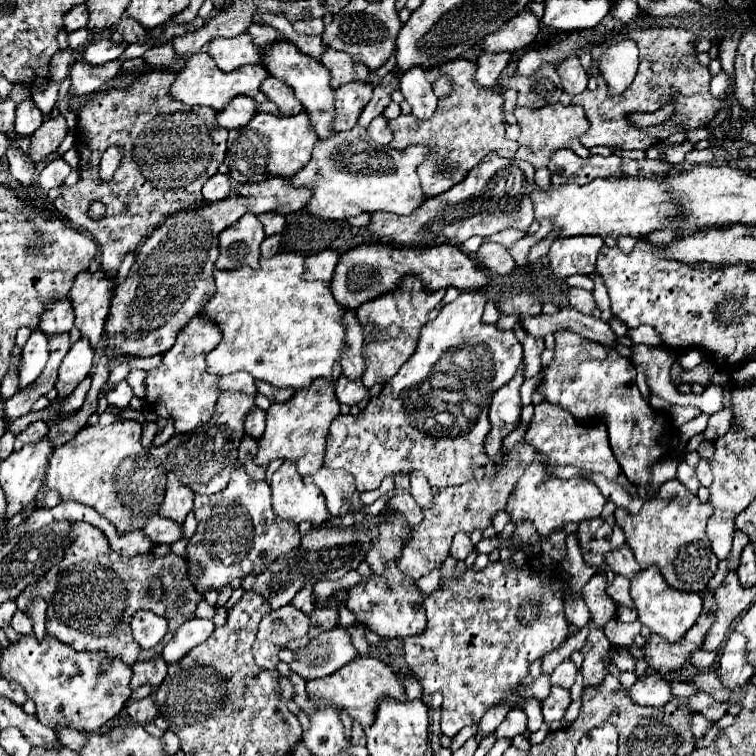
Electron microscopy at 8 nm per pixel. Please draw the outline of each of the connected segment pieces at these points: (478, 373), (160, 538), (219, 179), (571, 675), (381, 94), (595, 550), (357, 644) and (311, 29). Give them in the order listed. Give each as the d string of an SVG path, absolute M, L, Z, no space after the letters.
M463 291L453 303L441 309L435 321L429 321L421 329L413 357L399 371L401 377L395 375L393 381L383 387L381 395L373 397L357 417L339 414L332 421L327 435L325 467L349 471L361 493L377 489L385 475L397 473L421 471L433 487L459 487L473 479L477 467L485 469L487 479L497 475L493 461L489 461L483 449L485 435L491 429L487 411L493 393L515 375L523 359L523 349L513 331L499 331L495 325L481 323L485 303L487 297L481 291Z
M153 515L149 517L149 521L145 523L145 527L141 529L151 543L173 543L181 537L181 525L165 519L165 517L159 517L159 515Z
M215 173L209 177L209 181L203 185L203 199L207 203L215 203L225 199L229 193L229 177L223 173Z
M563 661L561 665L555 667L555 671L551 673L551 685L561 685L565 689L569 689L573 685L577 677L577 667L573 665L573 661Z
M387 73L375 87L373 87L373 97L367 103L367 107L363 109L361 117L359 117L359 125L361 127L369 127L371 119L377 117L379 113L383 113L383 109L391 103L391 93L399 89L399 79L401 77L393 77L391 73Z
M587 519L579 523L577 541L587 565L603 567L605 555L625 545L625 533L619 525L609 525L603 519Z
M359 625L347 627L347 631L351 635L351 641L353 641L353 647L357 649L357 653L359 655L367 655L369 653L369 641L365 639L365 631Z
M321 19L297 21L297 23L293 23L293 27L297 29L297 33L305 33L305 35L321 35L325 31L325 23Z

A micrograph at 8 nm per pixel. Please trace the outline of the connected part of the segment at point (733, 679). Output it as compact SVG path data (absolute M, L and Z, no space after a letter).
M733 631L725 645L719 649L719 659L717 659L717 675L719 681L729 687L741 687L753 677L753 665L745 661L745 637L737 631Z

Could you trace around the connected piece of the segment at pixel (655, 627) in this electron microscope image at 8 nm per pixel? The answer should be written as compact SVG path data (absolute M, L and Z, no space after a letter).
M651 565L643 571L639 571L631 579L631 599L633 599L635 609L639 613L639 621L651 633L657 633L669 641L681 639L695 625L697 617L701 615L701 607L703 607L703 595L701 593L685 593L685 591L677 591L677 589L669 587L665 583L665 579L661 577L657 565Z

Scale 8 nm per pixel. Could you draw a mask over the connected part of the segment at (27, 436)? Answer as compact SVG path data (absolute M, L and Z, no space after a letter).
M35 421L35 423L31 423L23 433L19 433L19 435L15 437L15 449L21 449L21 447L27 445L27 443L37 443L37 441L41 441L41 439L47 435L47 431L49 431L49 427L47 427L45 421Z

